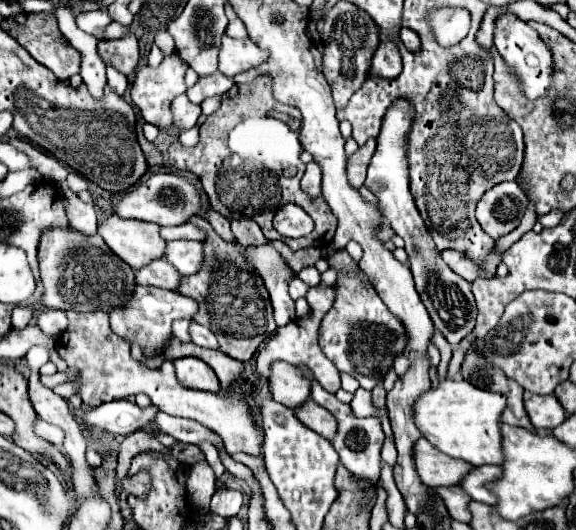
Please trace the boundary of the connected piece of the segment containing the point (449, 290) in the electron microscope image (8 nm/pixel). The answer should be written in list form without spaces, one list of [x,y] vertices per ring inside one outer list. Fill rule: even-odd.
[[[399,100],[393,104],[381,126],[381,134],[377,136],[377,150],[371,158],[369,172],[365,186],[379,198],[383,214],[389,222],[389,226],[405,240],[405,250],[409,256],[411,272],[415,278],[417,292],[435,324],[437,330],[443,332],[449,344],[459,344],[473,328],[475,328],[475,298],[471,294],[471,286],[461,276],[453,274],[451,268],[441,260],[441,254],[437,252],[433,238],[429,236],[429,230],[423,224],[423,218],[415,206],[415,200],[409,192],[409,174],[407,174],[407,160],[405,160],[405,136],[411,128],[413,120],[413,108],[405,100]]]

